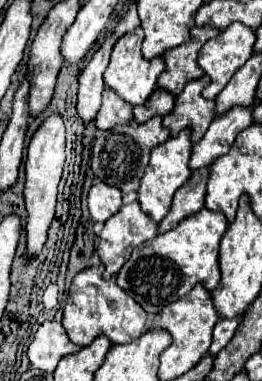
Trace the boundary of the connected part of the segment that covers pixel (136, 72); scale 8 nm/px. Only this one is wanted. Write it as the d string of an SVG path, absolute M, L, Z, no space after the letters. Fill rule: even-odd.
M138 26L134 32L128 32L128 34L124 34L122 38L118 38L118 42L116 42L114 48L112 48L110 64L108 64L106 72L104 72L104 82L106 82L106 86L110 86L120 98L124 98L126 102L130 102L130 104L134 104L134 106L146 102L146 98L148 98L148 96L154 92L154 88L156 88L158 76L160 76L162 70L166 68L166 62L164 62L162 56L152 58L152 60L142 58L142 52L140 52L142 40L144 40L144 32L142 32L140 26Z

